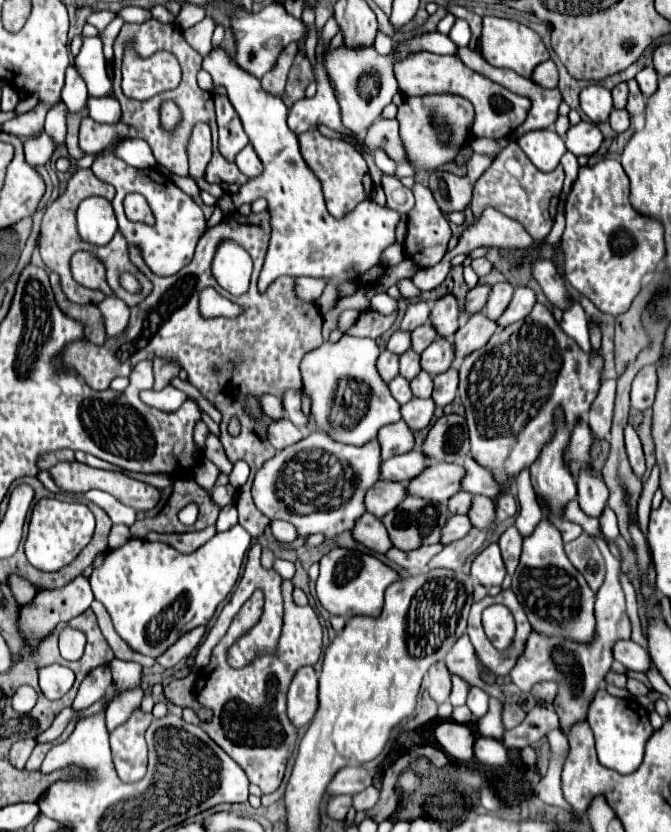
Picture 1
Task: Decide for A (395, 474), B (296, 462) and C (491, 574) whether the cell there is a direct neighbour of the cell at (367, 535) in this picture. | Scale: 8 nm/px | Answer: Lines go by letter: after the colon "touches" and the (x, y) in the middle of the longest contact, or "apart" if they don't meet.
A: apart
B: touches (356, 520)
C: apart

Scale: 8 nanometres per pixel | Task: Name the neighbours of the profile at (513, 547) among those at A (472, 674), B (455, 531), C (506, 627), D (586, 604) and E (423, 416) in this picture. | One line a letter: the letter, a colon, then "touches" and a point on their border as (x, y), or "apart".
A: apart
B: apart
C: apart
D: touches (519, 556)
E: apart

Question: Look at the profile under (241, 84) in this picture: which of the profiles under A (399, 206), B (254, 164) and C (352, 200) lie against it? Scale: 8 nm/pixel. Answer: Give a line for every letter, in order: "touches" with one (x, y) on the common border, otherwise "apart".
A: touches (393, 210)
B: touches (259, 160)
C: touches (321, 185)

